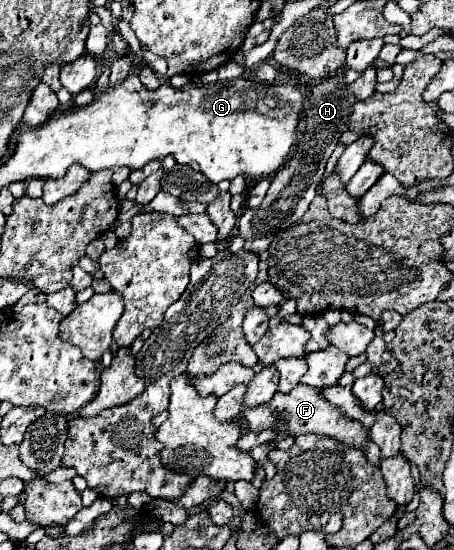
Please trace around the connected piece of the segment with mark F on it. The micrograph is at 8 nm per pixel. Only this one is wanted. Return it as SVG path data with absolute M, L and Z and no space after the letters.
M302 383L296 389L292 389L290 393L274 393L268 403L246 409L244 417L246 417L252 431L276 429L278 433L290 433L292 437L298 437L302 433L320 433L320 435L344 441L346 445L358 447L358 449L364 449L366 439L368 439L368 429L364 429L358 421L344 419L340 409L330 405L320 395L320 389L312 389L308 385L302 385Z

